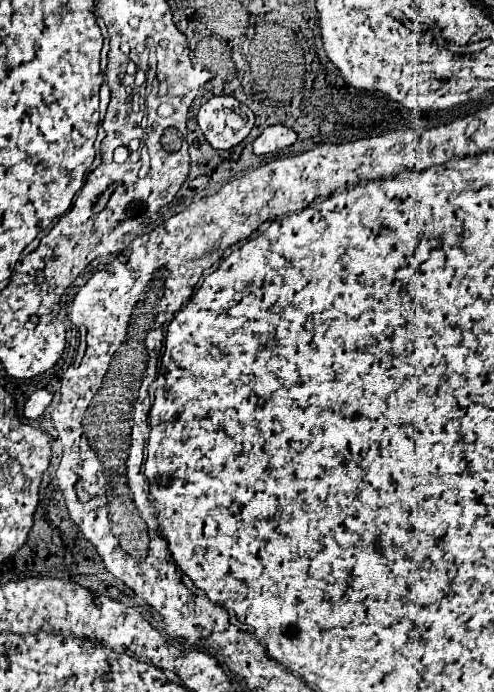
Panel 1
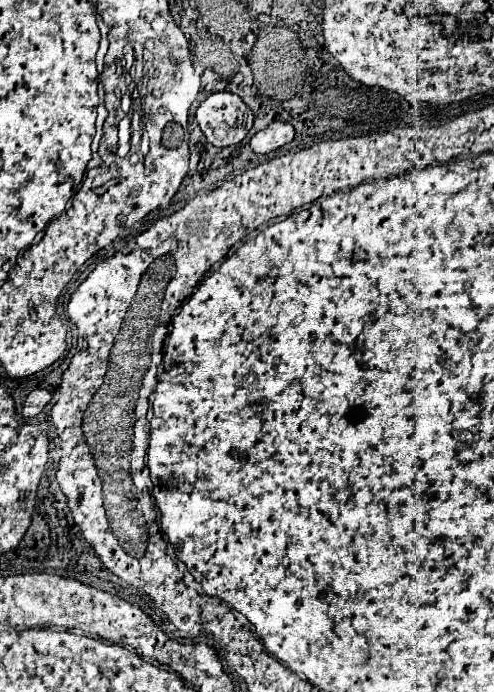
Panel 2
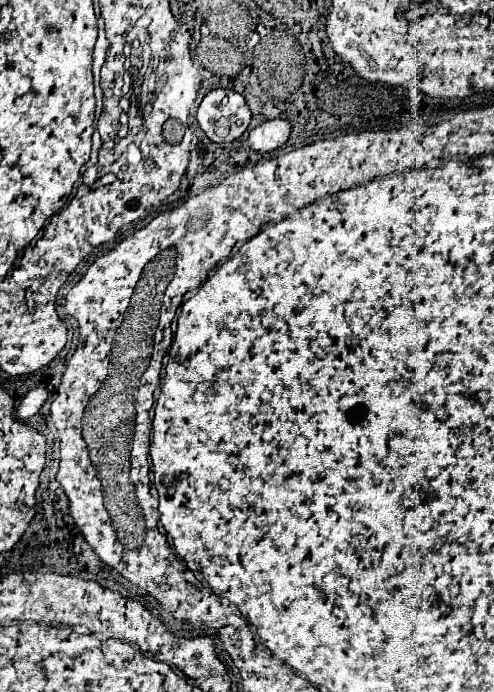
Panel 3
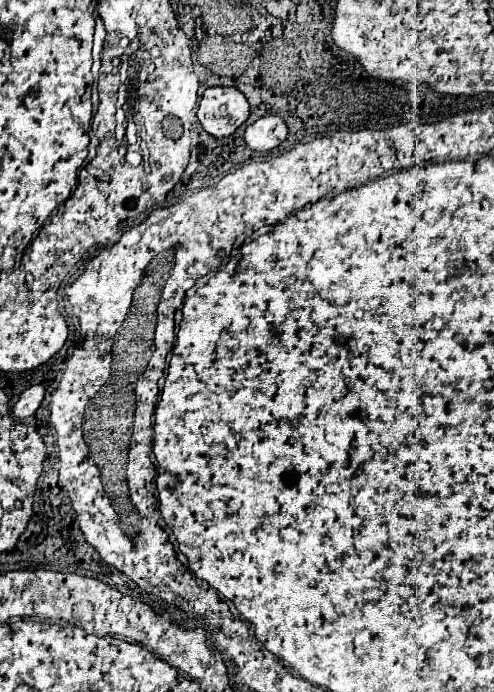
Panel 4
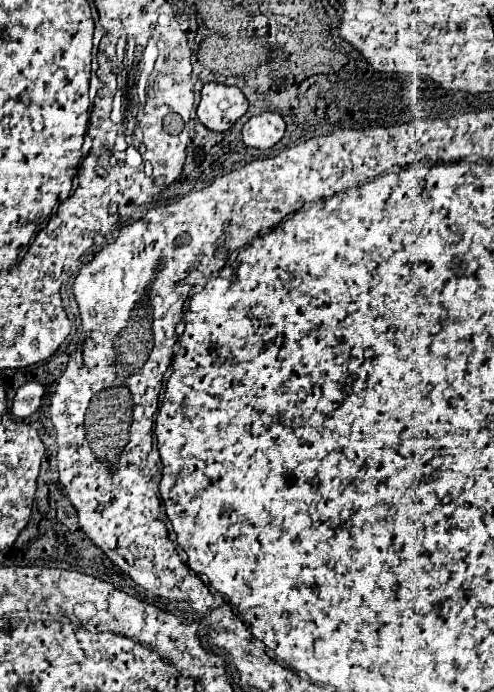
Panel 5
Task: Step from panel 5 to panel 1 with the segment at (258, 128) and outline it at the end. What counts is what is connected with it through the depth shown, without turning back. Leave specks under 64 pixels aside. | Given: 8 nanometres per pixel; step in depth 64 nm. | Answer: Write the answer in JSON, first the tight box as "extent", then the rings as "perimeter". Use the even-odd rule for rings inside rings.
{"extent":[254,124,296,154],"perimeter":[[[276,124],[268,126],[256,140],[254,140],[254,154],[272,154],[276,150],[282,150],[286,146],[292,146],[296,142],[296,132],[288,126]]]}

